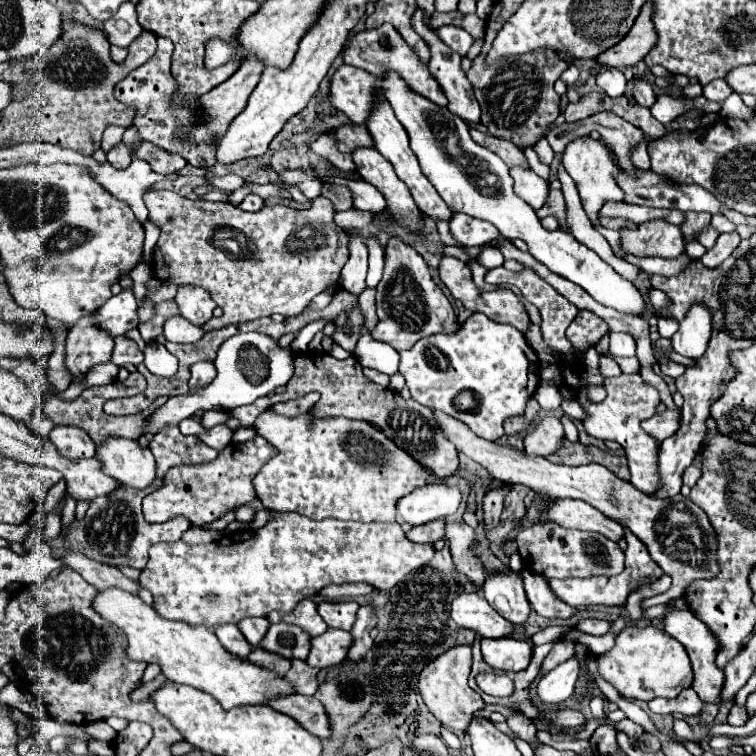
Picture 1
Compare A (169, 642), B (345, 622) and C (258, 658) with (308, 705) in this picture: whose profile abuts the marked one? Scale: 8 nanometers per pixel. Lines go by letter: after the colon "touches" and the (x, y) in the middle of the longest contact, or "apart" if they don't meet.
A: touches (282, 696)
B: apart
C: apart

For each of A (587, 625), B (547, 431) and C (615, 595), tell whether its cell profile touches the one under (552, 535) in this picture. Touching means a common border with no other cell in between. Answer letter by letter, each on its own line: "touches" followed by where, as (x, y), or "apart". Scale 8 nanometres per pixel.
A: apart
B: apart
C: touches (592, 576)

